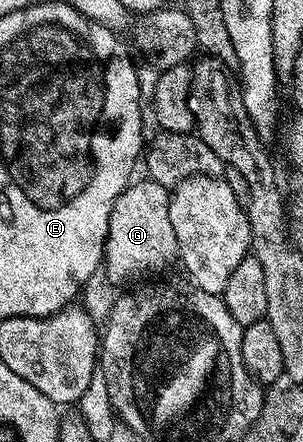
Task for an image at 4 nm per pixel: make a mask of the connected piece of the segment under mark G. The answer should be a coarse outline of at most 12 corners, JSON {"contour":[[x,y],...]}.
{"contour":[[134,179],[107,226],[103,271],[132,285],[178,263],[170,189]]}

